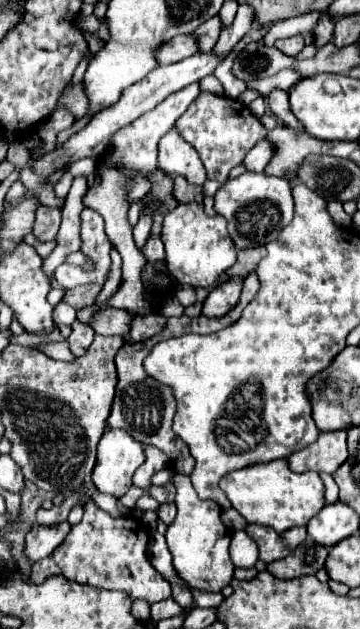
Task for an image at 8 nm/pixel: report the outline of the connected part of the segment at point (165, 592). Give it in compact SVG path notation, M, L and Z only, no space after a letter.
M88 501L84 505L82 521L72 525L68 537L48 559L34 563L30 579L34 583L42 583L50 575L64 575L80 585L124 591L132 601L144 599L148 603L156 603L170 597L172 589L170 583L166 583L166 579L150 563L146 553L148 541L148 527L142 521L118 521L102 511L94 501Z

